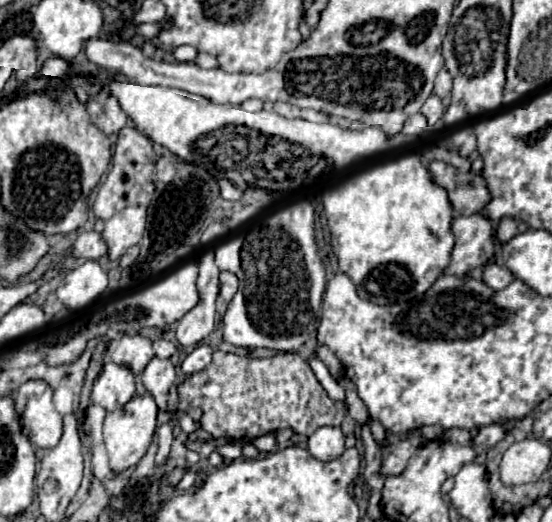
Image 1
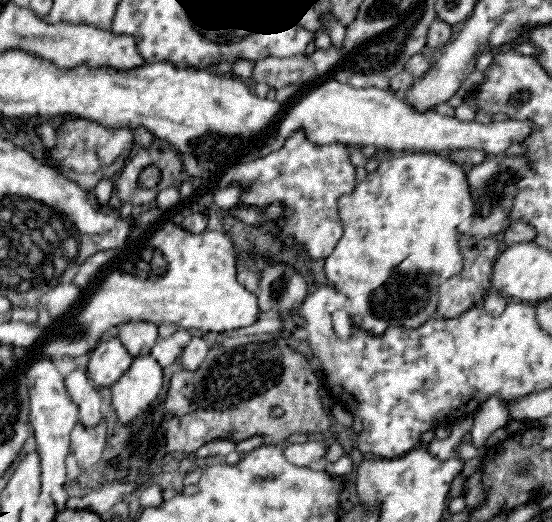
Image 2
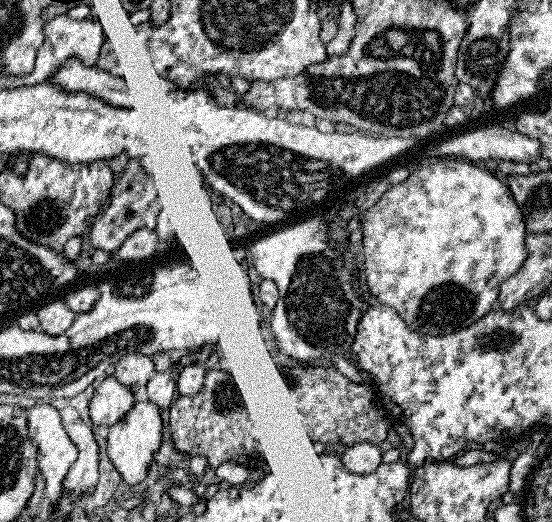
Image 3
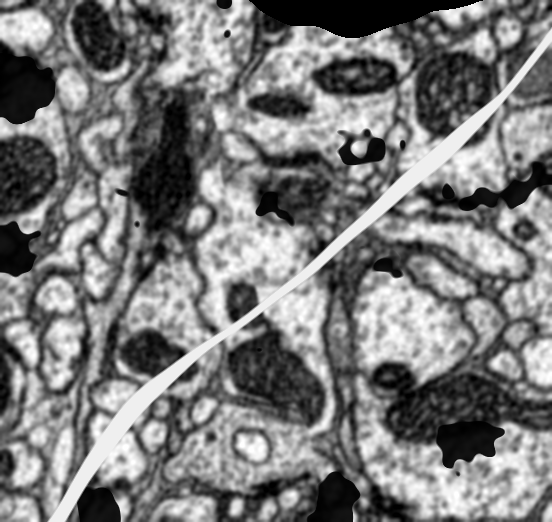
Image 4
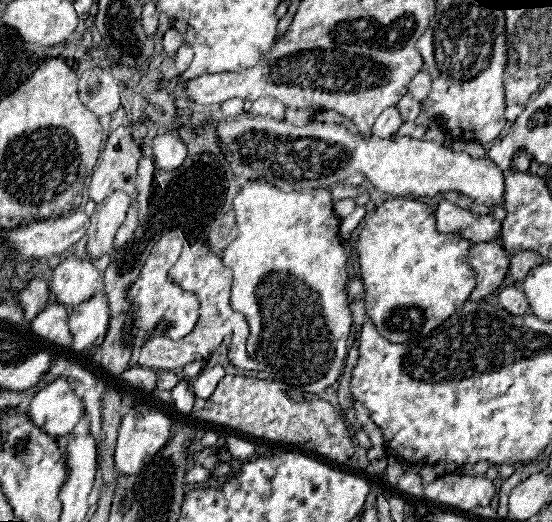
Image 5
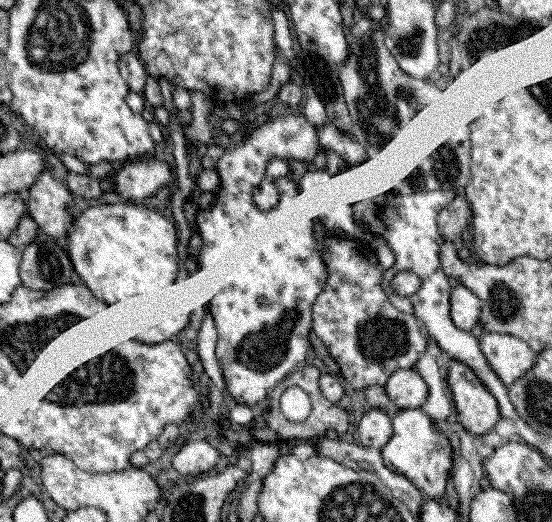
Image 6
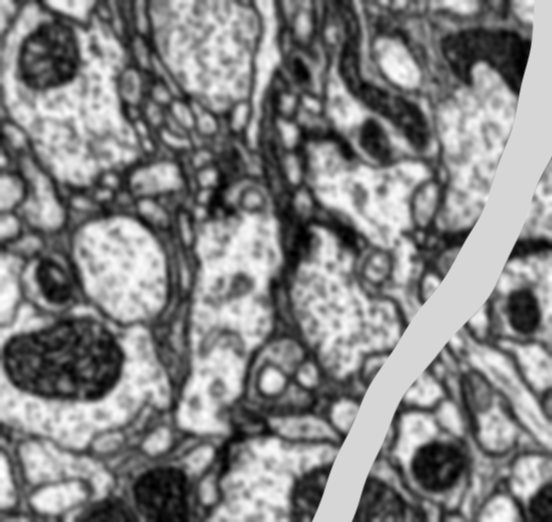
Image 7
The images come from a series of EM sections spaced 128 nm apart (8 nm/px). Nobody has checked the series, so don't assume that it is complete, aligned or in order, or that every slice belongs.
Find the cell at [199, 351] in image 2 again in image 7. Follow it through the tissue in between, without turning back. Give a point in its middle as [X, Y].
[309, 377]

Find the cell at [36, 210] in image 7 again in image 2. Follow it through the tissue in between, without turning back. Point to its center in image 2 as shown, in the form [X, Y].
[456, 296]

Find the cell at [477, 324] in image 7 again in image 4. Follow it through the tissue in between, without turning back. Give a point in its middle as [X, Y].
[57, 297]

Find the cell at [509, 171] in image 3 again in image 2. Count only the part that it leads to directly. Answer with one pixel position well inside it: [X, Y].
[473, 158]

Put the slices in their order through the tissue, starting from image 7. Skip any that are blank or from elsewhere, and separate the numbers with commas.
7, 6, 4, 5, 1, 3, 2

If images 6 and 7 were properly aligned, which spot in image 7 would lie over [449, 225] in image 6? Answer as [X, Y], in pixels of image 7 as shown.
[423, 205]

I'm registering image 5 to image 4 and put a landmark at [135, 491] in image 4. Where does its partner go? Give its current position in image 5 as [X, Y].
[162, 430]

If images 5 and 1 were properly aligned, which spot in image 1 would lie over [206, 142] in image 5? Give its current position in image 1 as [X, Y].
[200, 140]

